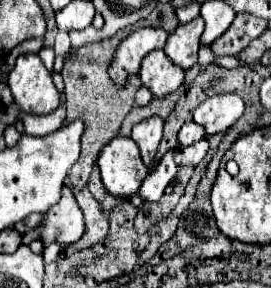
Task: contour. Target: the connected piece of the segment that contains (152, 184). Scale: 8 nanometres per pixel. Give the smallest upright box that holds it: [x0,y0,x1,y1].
[138,151,178,201]

